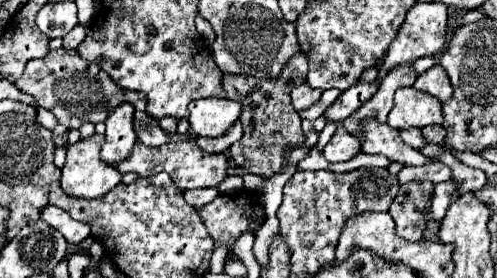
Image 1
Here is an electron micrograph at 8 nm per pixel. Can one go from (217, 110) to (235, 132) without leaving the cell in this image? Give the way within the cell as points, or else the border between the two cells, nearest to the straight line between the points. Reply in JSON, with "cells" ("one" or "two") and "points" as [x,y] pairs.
{"cells":"two","points":[[195,138],[219,137],[220,135],[223,135],[240,118]]}

